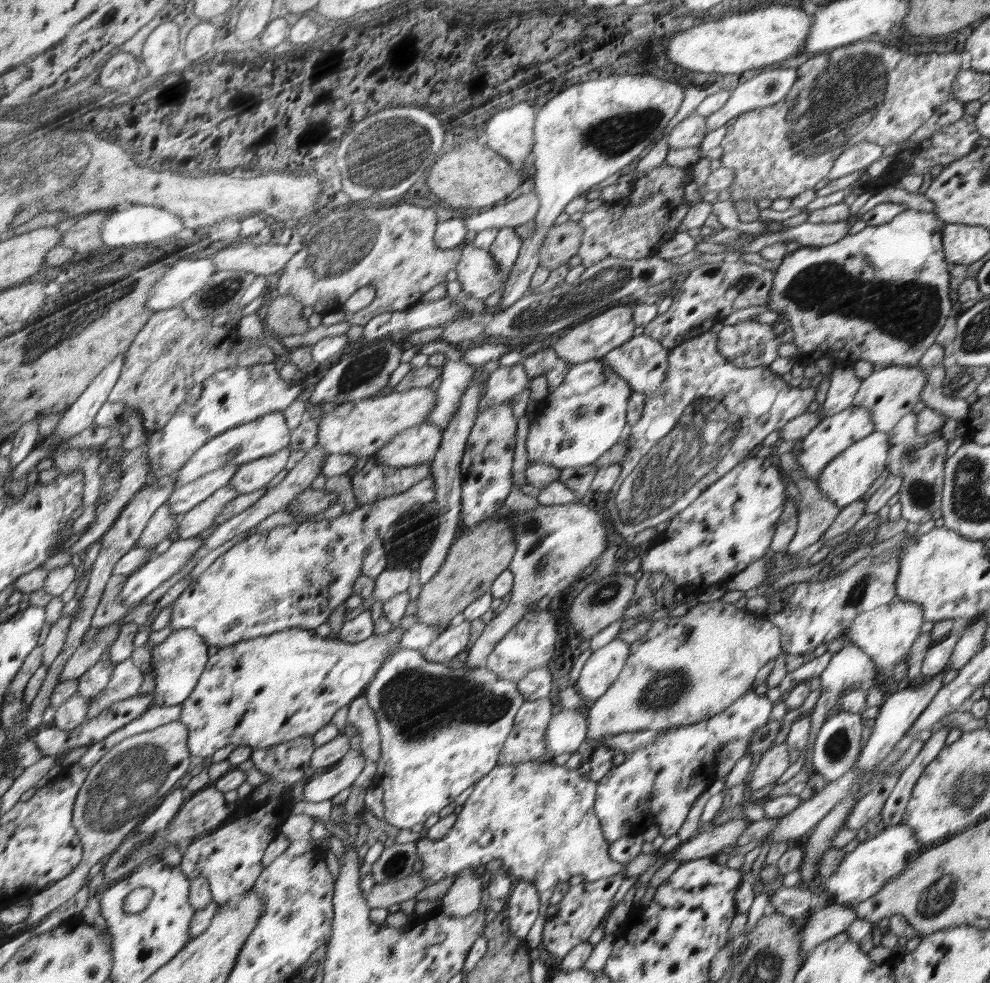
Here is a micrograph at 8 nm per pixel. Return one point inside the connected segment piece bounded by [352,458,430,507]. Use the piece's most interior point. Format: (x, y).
(374, 481)

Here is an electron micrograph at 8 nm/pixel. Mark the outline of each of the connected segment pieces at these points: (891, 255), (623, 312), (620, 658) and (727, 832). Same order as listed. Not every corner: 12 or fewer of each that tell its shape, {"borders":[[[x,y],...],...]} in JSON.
{"borders":[[[904,211],[778,261],[768,308],[834,369],[914,366],[952,308]],[[633,306],[606,309],[553,346],[570,365],[628,343]],[[613,639],[590,655],[573,685],[593,703],[609,690],[628,656]],[[729,820],[684,841],[671,860],[682,864],[735,844],[751,823]]]}

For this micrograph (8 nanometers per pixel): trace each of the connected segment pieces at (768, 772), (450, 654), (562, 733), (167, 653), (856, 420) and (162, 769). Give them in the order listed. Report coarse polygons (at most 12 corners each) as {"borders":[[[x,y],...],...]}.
{"borders":[[[772,745],[747,777],[756,792],[789,770],[789,747]],[[470,621],[446,627],[422,652],[447,663],[470,641]],[[563,708],[546,729],[546,750],[574,753],[585,742],[587,714]],[[195,628],[173,632],[156,648],[157,704],[193,695],[211,661]],[[850,405],[802,439],[797,461],[817,482],[824,468],[875,427]],[[181,721],[131,736],[75,804],[85,856],[32,898],[34,929],[192,768]]]}

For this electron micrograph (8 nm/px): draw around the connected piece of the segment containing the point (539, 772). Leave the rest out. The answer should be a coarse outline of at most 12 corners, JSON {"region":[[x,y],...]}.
{"region":[[497,766],[449,834],[418,839],[427,886],[500,860],[541,904],[617,875],[596,782]]}

